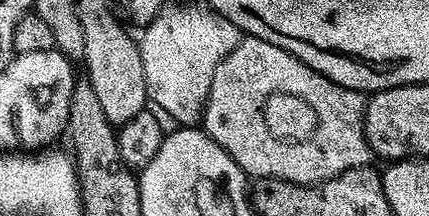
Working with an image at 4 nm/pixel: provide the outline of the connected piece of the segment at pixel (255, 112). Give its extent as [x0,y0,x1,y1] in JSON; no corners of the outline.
[201,35,373,184]

